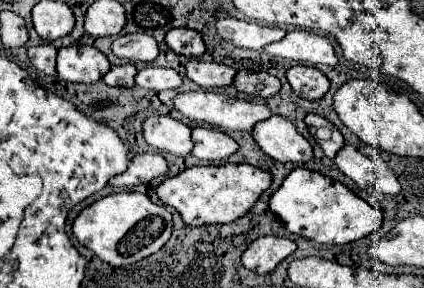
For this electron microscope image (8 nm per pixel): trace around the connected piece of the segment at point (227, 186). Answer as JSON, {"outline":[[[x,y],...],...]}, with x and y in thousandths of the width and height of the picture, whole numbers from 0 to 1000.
{"outline":[[[587,569],[455,576],[370,646],[370,681],[389,715],[408,715],[446,785],[535,778],[578,750],[606,688],[639,646],[639,604]]]}

